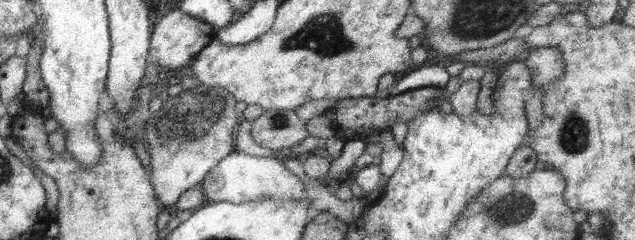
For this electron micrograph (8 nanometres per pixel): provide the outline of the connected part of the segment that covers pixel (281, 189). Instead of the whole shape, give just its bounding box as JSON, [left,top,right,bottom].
[201,151,310,204]

